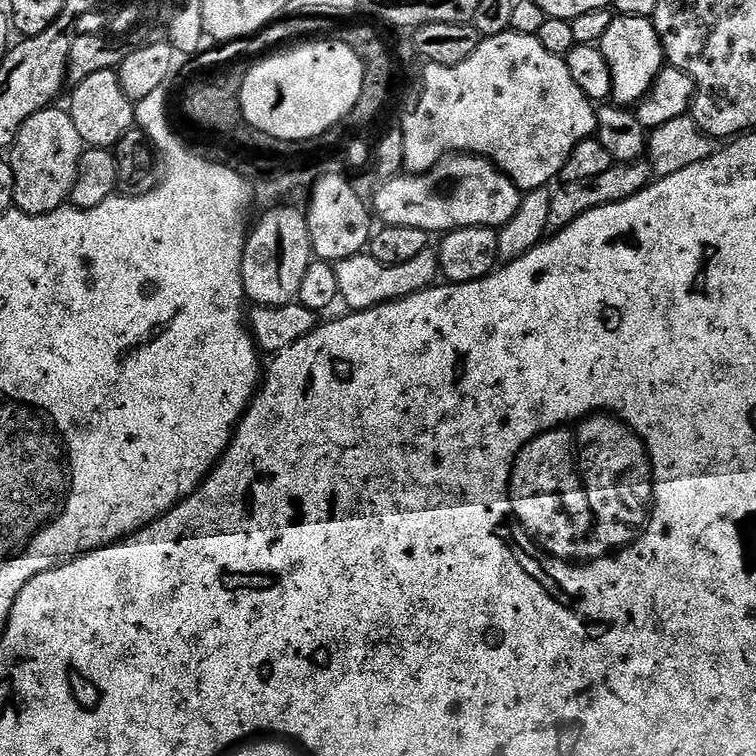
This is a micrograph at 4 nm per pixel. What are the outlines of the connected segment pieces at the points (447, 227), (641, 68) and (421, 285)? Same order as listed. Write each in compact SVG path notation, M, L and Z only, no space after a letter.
M453 154L445 160L439 160L429 172L419 174L401 174L389 176L379 181L380 185L370 196L370 208L375 219L381 225L387 226L418 226L429 234L443 234L453 232L455 228L466 226L486 226L487 228L501 229L510 218L517 213L522 199L521 189L509 176L504 175L489 160L482 156L469 156L467 154Z
M617 15L610 22L610 30L601 38L598 47L610 62L612 78L611 103L617 106L635 106L648 94L654 78L666 66L664 47L651 19L642 16Z
M429 250L418 254L402 266L382 266L375 258L361 254L354 258L335 261L340 300L345 309L361 312L376 304L388 304L391 300L401 300L415 292L433 287L440 276L440 263L435 251Z

